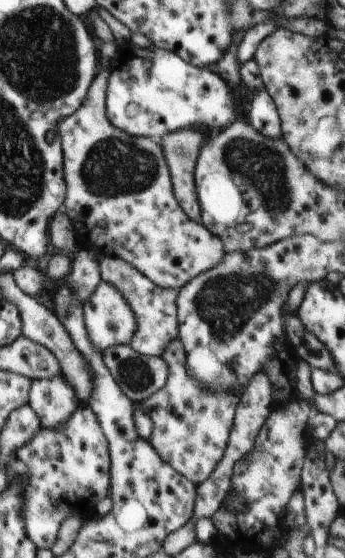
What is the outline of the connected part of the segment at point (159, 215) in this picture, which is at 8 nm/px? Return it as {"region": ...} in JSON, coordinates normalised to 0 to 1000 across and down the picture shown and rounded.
{"region":[[[293,122],[243,186],[168,222],[188,281],[194,387],[209,398],[232,446],[278,452],[287,461],[313,455],[362,464],[461,513],[519,520],[557,498],[635,475],[661,452],[649,446],[649,434],[591,400],[565,398],[536,384],[510,355],[470,262],[443,249],[388,246],[325,224],[307,176],[316,138],[319,125]]]}

